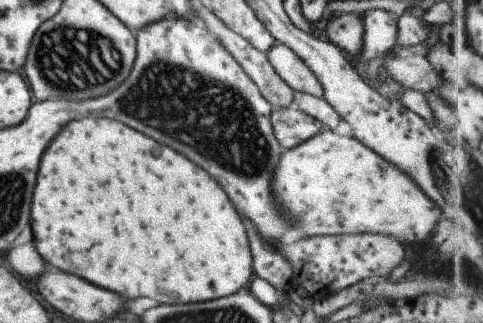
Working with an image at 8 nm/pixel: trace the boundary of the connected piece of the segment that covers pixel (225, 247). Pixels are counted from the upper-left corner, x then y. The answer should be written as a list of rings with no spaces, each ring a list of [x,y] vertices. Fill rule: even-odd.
[[[83,118],[77,122],[69,122],[51,144],[41,154],[37,176],[35,176],[35,188],[31,196],[31,214],[29,214],[29,226],[33,232],[35,248],[41,254],[41,258],[49,266],[57,266],[61,272],[71,272],[75,276],[81,276],[89,280],[91,284],[97,284],[101,288],[113,290],[121,296],[129,298],[153,298],[159,304],[195,304],[205,302],[213,298],[229,296],[237,292],[244,284],[247,284],[252,270],[252,254],[248,245],[245,228],[233,208],[233,204],[227,200],[225,192],[215,184],[213,178],[193,162],[189,162],[185,156],[177,154],[165,144],[159,144],[129,126],[123,126],[121,122],[107,120],[107,118]]]

